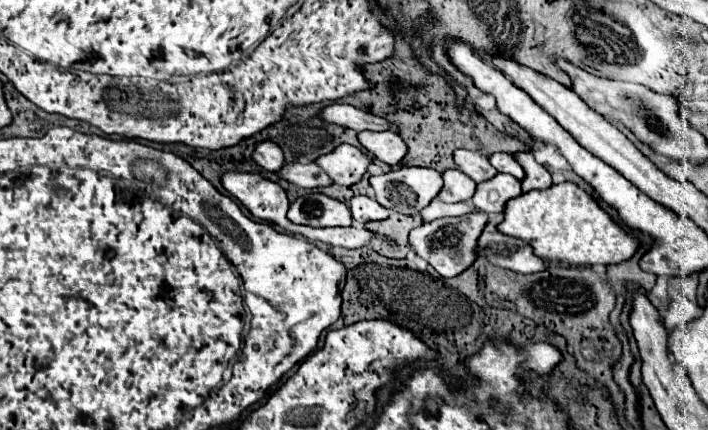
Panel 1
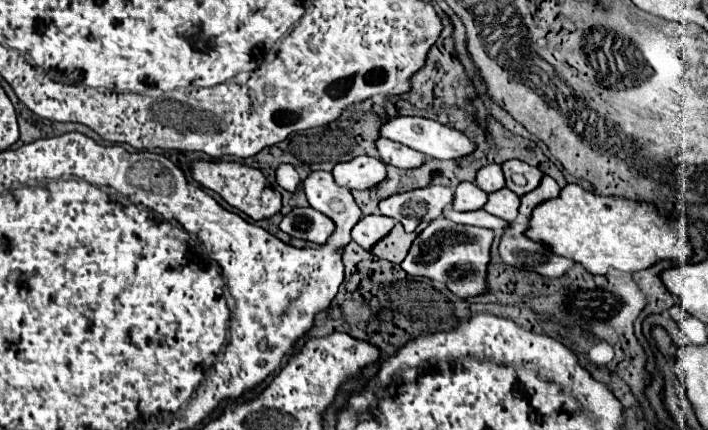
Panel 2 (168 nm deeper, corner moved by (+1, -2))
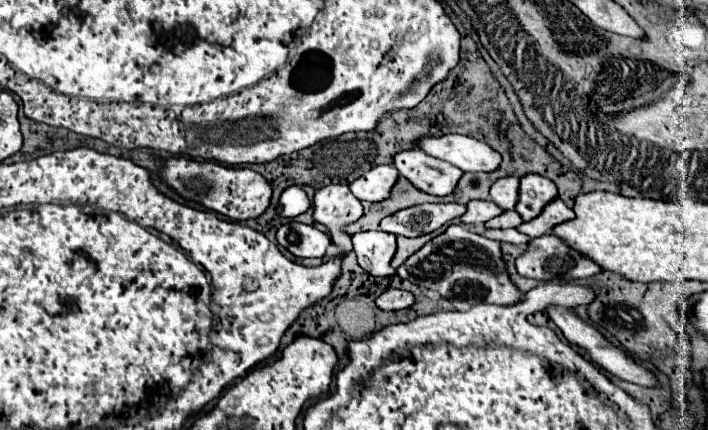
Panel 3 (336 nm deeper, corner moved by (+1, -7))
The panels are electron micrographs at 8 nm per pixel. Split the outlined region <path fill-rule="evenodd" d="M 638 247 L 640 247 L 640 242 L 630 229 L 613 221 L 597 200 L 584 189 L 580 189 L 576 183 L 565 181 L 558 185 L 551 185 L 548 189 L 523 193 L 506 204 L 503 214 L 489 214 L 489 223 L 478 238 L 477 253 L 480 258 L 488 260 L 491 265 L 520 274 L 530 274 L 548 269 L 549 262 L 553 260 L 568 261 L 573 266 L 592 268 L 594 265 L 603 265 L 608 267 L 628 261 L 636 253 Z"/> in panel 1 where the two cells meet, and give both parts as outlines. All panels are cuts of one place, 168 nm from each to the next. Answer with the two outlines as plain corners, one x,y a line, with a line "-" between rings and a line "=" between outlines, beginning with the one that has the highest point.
570,181
521,194
506,204
503,217
498,231
530,244
535,255
547,262
557,260
568,261
573,266
608,267
628,261
640,247
630,229
613,221
592,195
=
489,214
489,223
478,238
478,256
488,260
491,265
520,274
537,273
548,269
549,262
535,255
530,244
498,231
498,225
503,219
503,214

